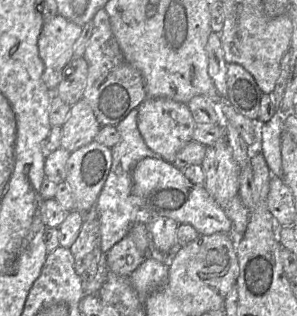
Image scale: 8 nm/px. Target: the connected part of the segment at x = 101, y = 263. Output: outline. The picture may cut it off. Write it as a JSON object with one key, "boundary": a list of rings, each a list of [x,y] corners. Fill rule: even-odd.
{"boundary":[[[96,207],[83,213],[79,235],[69,249],[85,295],[96,293],[108,274],[106,253],[101,248],[100,220]]]}

